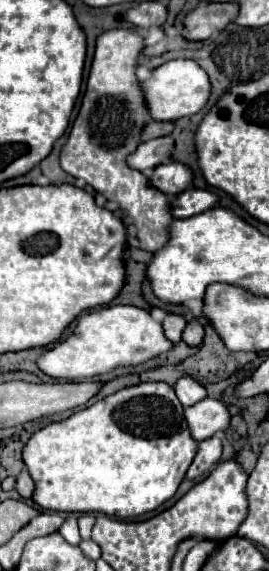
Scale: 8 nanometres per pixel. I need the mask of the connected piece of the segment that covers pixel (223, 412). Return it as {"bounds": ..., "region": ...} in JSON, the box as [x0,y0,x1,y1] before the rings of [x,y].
{"bounds":[185,398,231,440],"region":[[[205,398],[199,404],[185,408],[185,418],[197,440],[207,440],[215,432],[223,432],[231,424],[229,408],[223,400]]]}

